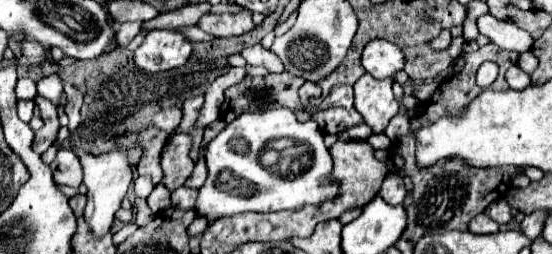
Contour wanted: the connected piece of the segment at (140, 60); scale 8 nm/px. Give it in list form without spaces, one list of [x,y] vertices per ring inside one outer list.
[[[153,30],[135,50],[135,64],[145,72],[165,72],[183,66],[193,52],[191,40],[177,30]]]

